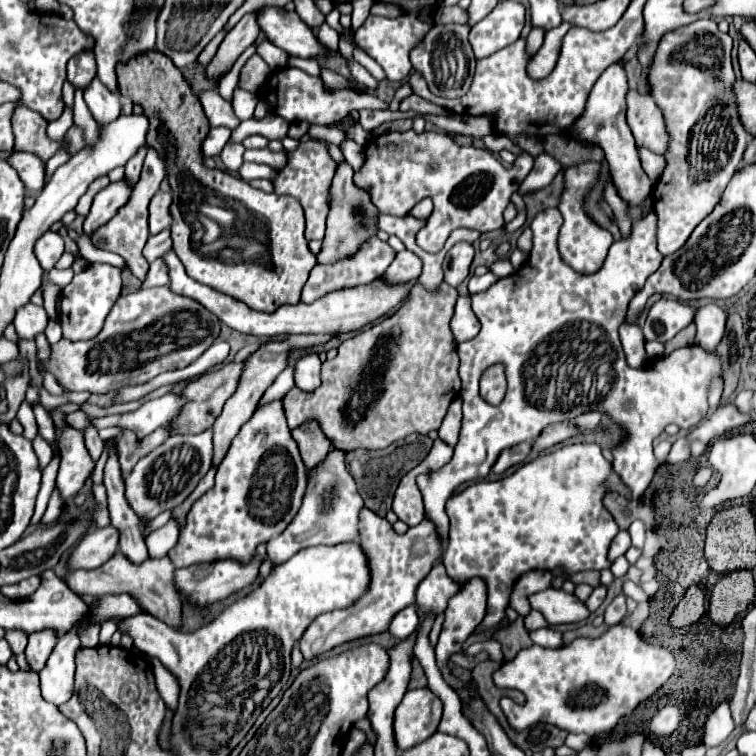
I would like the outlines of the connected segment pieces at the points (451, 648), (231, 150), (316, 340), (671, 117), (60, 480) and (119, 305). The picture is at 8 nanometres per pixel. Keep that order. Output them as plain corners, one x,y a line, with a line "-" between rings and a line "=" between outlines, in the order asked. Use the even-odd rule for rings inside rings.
474,578
470,580
466,586
462,586
458,590
458,594
454,594
448,602
448,608
444,612
444,622
442,622
442,632
440,632
440,638
438,638
438,646
436,646
436,662
438,662
438,668
444,676
444,680
454,688
454,690
470,690
470,684
456,678
450,668
448,668
448,660
452,654
458,652
458,648
462,648
464,640
474,632
474,628
482,622
486,614
486,584
484,580
480,578
=
226,144
222,154
220,154
226,170
236,174
240,170
240,166
242,166
242,154
244,154
244,146
242,144
=
290,336
288,340
284,342
268,342
268,344
262,344
258,350
254,350
252,354
248,354
248,358
244,360
244,370
240,374
240,380
238,380
238,390
226,400
226,406
222,408
222,414
216,418
214,422
214,464
218,466
230,446
230,442
234,440
234,436
238,434
238,430
242,428
244,422
250,420
250,416
254,414
256,406
258,406
258,400
260,396
264,394
264,390
274,382
274,378
286,368
286,358
288,358
288,352
298,346
298,348
306,348
306,346
314,346
314,344
322,344
322,342
328,342
332,336
=
708,18
664,34
658,44
650,70
652,98
662,108
672,136
666,168
652,194
658,214
658,250
664,256
680,250
694,228
720,202
752,138
746,134
738,118
738,102
730,94
730,86
736,82
730,52
730,34
722,34
716,22
=
76,428
64,430
60,438
60,470
56,478
56,490
62,498
62,510
66,510
66,500
74,498
92,474
92,458
84,446
84,436
=
146,288
120,296
110,310
98,338
84,342
60,340
52,346
52,360
44,366
72,392
114,392
128,384
146,384
166,370
192,364
220,336
220,322
194,298
182,298
170,288

